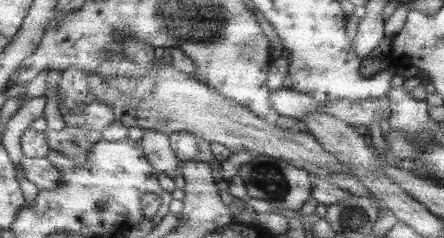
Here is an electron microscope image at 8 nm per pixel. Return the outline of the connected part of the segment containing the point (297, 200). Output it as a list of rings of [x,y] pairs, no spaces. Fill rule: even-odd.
[[[253,156],[250,162],[240,166],[237,175],[243,178],[249,196],[256,200],[269,201],[283,212],[295,213],[311,197],[309,173],[284,162],[281,158],[266,159]]]

